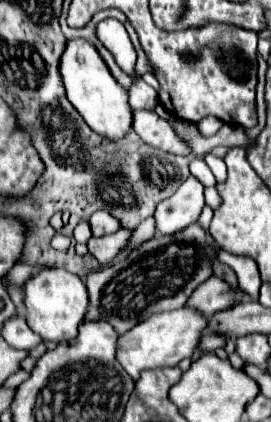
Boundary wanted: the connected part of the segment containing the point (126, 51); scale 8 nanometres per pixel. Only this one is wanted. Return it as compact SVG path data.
M114 18L101 21L96 27L96 35L103 45L115 56L121 70L129 76L135 74L137 52L129 40L125 26Z

